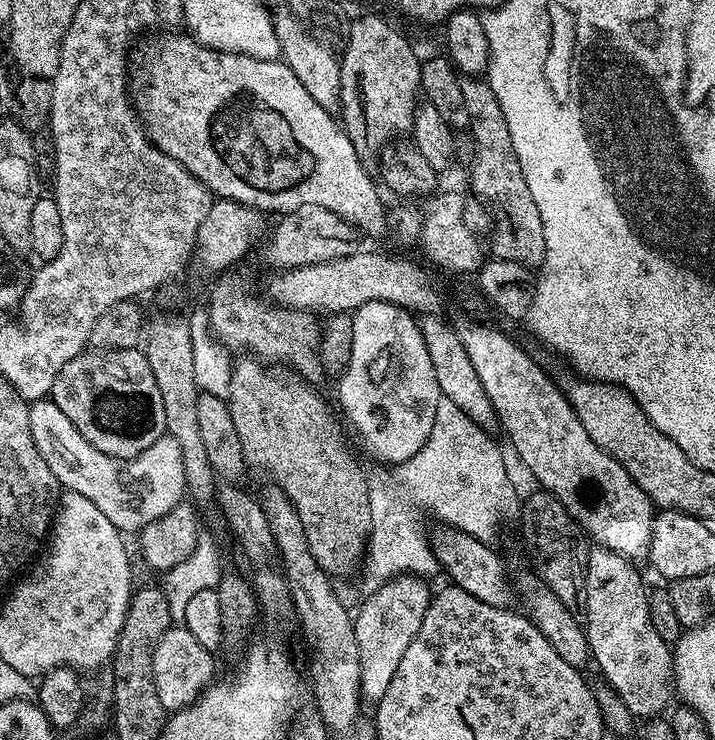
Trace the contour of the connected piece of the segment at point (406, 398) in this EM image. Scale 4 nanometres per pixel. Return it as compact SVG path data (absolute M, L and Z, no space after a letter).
M379 300L378 302L366 302L366 306L357 309L355 315L352 316L352 333L354 334L354 342L352 343L352 354L348 369L339 377L340 380L340 404L344 407L344 412L348 415L349 420L353 426L356 427L357 432L361 438L368 443L368 448L380 460L385 460L385 465L395 466L404 461L408 461L411 456L416 454L418 450L426 442L426 438L430 436L430 430L433 429L434 413L437 409L437 404L442 399L440 395L440 388L416 388L416 336L414 336L414 329L419 326L417 317L409 309L403 308L398 304L386 303Z

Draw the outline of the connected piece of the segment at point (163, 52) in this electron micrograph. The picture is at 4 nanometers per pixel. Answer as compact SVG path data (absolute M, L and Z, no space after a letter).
M160 34L157 40L152 40L144 49L140 52L140 57L135 57L134 60L134 72L136 68L136 77L133 75L130 80L130 96L134 101L134 107L136 110L137 116L140 118L140 123L144 126L144 131L149 140L151 140L152 145L155 146L158 150L162 150L162 154L166 154L170 158L174 158L174 162L178 162L191 174L194 178L200 180L201 185L205 189L208 188L212 192L217 192L215 195L222 200L232 200L236 204L245 204L251 208L257 208L261 214L268 214L268 212L276 212L275 214L287 214L290 212L297 212L299 208L305 208L306 206L322 206L326 210L330 210L334 214L338 214L341 218L347 221L348 224L353 226L361 226L360 224L368 224L371 222L375 216L383 217L386 212L385 205L380 205L380 192L381 189L378 187L376 189L376 184L374 181L368 177L368 172L364 169L364 164L360 161L360 156L356 153L356 148L358 148L357 141L353 140L351 135L341 125L338 123L337 117L331 112L327 112L322 106L318 106L318 102L314 102L314 98L310 98L309 91L306 90L306 86L302 82L298 82L298 78L294 78L294 70L290 70L281 62L279 59L272 60L263 60L262 58L250 57L242 53L234 52L221 52L216 51L213 48L208 48L204 44L200 44L196 37L192 34L185 34L186 36L168 36L172 34Z

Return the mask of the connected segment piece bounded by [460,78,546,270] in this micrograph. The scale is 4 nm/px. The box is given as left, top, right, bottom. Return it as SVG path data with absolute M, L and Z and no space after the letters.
M480 78L461 79L462 99L466 101L466 110L470 121L470 140L475 144L472 161L472 188L480 196L485 196L490 203L496 204L500 211L500 224L504 229L500 232L500 244L504 247L503 255L526 265L529 270L543 265L546 254L546 242L542 230L542 214L538 214L538 206L530 195L530 186L526 186L526 178L522 178L522 166L518 162L518 154L514 150L514 142L510 138L510 126L506 126L506 114L502 114L502 106L498 106L498 98L487 82Z

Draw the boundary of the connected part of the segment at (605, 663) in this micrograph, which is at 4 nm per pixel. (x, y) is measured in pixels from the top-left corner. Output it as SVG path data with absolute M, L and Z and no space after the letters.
M596 546L588 552L588 563L584 569L584 612L588 616L588 624L586 620L586 635L588 638L588 650L591 659L596 660L596 664L600 667L600 672L603 679L611 688L616 691L618 698L622 698L622 702L626 702L626 710L632 712L633 717L640 718L656 718L661 715L660 712L668 704L668 692L670 696L670 685L673 683L674 677L672 675L672 653L673 649L668 643L662 639L658 634L658 630L654 630L654 626L650 622L650 610L648 609L648 597L650 595L649 589L644 589L644 584L640 581L640 572L636 569L637 565L629 560L627 556L620 556L617 552L612 552L608 547Z

